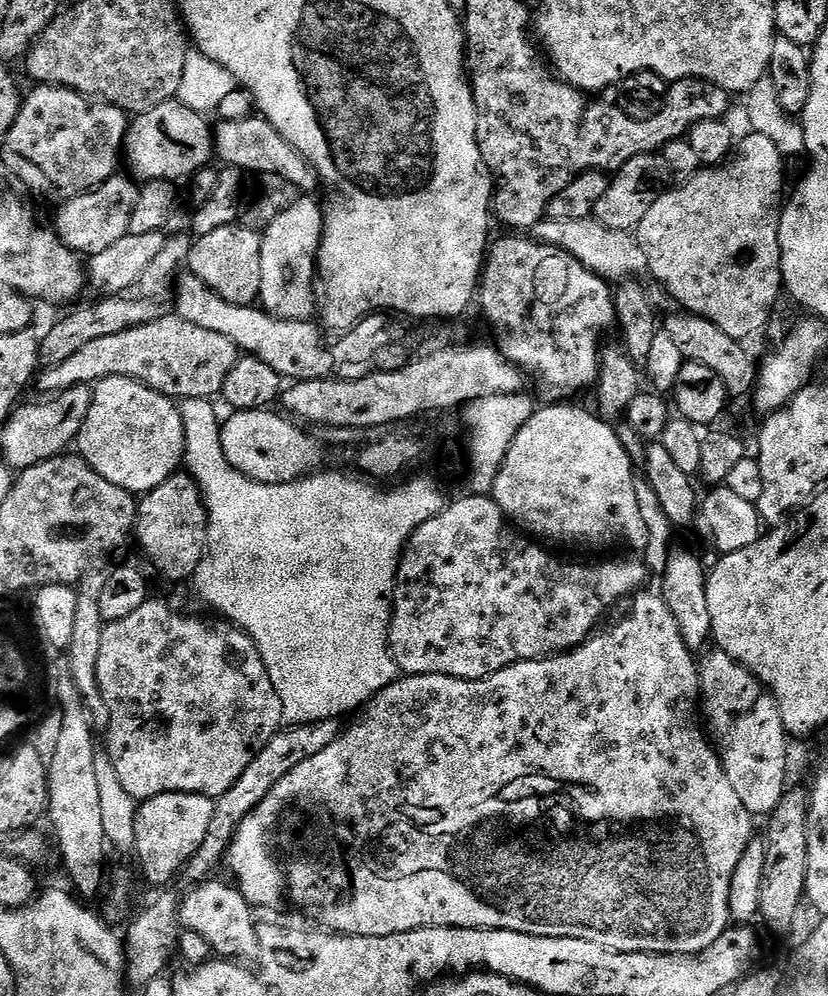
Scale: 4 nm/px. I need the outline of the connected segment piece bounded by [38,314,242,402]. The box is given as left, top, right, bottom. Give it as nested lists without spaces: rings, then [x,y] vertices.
[[[169,314],[154,322],[146,322],[142,326],[122,330],[122,334],[109,334],[106,338],[98,338],[94,342],[89,342],[87,346],[82,346],[82,350],[78,350],[70,358],[66,358],[66,362],[47,365],[39,373],[38,382],[40,380],[40,388],[44,394],[55,394],[70,390],[74,386],[82,386],[83,384],[95,386],[106,378],[125,376],[131,380],[142,382],[150,390],[160,392],[164,396],[170,396],[177,402],[207,400],[221,395],[226,374],[230,372],[234,362],[240,359],[241,355],[236,343],[223,334],[214,334],[214,330],[194,326],[194,322],[186,322],[186,318]]]

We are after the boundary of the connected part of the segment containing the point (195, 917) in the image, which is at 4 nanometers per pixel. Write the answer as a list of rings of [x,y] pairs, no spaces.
[[[209,878],[202,884],[195,885],[189,896],[185,895],[180,902],[179,923],[185,929],[202,934],[209,949],[220,958],[244,958],[257,951],[260,946],[258,920],[252,917],[253,905],[231,883],[223,884],[217,878]]]

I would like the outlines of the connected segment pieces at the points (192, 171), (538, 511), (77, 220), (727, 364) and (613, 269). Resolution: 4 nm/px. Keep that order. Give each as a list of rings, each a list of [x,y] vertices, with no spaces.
[[[167,100],[139,113],[129,123],[124,136],[122,156],[132,167],[137,181],[170,180],[180,182],[183,176],[195,177],[199,168],[209,167],[214,160],[214,128],[203,112],[190,110],[181,100]]]
[[[561,402],[537,407],[526,426],[518,430],[498,470],[490,495],[505,517],[511,518],[517,525],[528,523],[527,531],[541,541],[561,540],[564,544],[608,548],[627,536],[639,537],[644,524],[635,493],[636,476],[616,428],[601,419],[595,411],[587,412],[574,405],[572,402]]]
[[[112,176],[105,184],[65,200],[57,207],[60,209],[56,212],[54,231],[70,251],[91,258],[94,254],[114,246],[114,242],[118,242],[123,236],[129,235],[128,226],[134,206],[140,197],[141,185],[135,179],[125,176]]]
[[[677,311],[677,316],[664,316],[662,320],[662,331],[670,334],[671,341],[675,343],[679,353],[685,361],[693,360],[702,366],[710,366],[714,374],[722,378],[724,385],[728,387],[729,397],[749,395],[756,379],[756,368],[752,356],[744,349],[745,345],[739,340],[730,338],[723,330],[718,330],[714,322],[710,322],[701,316],[694,316],[691,312]]]
[[[545,218],[533,225],[530,232],[541,244],[549,244],[566,250],[566,254],[570,254],[578,262],[582,262],[582,266],[586,266],[594,274],[598,274],[609,282],[640,278],[648,272],[648,259],[639,239],[632,232],[610,230],[610,226],[602,226],[602,222],[598,222],[595,218],[587,220]]]

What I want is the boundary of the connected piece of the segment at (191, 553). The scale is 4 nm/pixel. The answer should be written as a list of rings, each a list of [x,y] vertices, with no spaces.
[[[177,474],[166,478],[162,486],[143,493],[136,506],[136,526],[134,540],[140,543],[142,551],[148,555],[148,560],[168,580],[184,580],[195,573],[201,556],[206,551],[208,539],[208,509],[204,507],[204,495],[195,480],[187,474]]]

